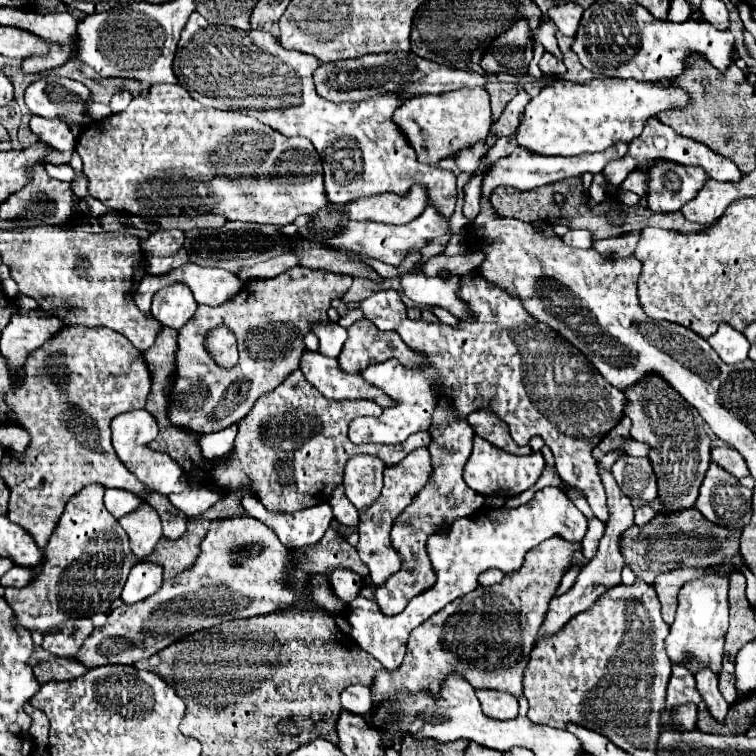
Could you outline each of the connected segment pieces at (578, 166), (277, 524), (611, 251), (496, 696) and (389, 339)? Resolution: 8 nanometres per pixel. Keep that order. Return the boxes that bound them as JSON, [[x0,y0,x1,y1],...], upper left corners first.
[[474,142,628,226],[242,496,332,550],[592,232,640,258],[476,690,518,720],[338,320,426,374]]

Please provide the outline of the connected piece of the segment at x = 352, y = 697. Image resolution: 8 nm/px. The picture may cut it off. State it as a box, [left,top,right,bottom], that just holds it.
[342,686,372,714]

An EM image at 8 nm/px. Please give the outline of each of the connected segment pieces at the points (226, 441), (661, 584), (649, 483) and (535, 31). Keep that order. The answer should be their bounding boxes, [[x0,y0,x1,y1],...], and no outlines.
[[200,424,236,458],[654,570,678,624],[612,454,658,500],[530,20,562,58]]

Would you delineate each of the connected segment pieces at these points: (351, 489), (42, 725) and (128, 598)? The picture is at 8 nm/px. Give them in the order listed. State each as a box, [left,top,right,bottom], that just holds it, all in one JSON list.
[[344,455,384,510],[26,702,48,746],[120,560,164,604]]

